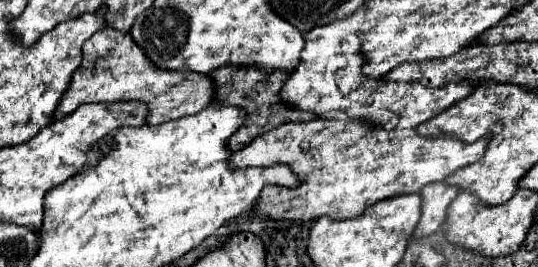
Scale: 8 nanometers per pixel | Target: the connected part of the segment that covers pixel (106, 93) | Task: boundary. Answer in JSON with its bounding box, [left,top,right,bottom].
[54,27,216,125]

